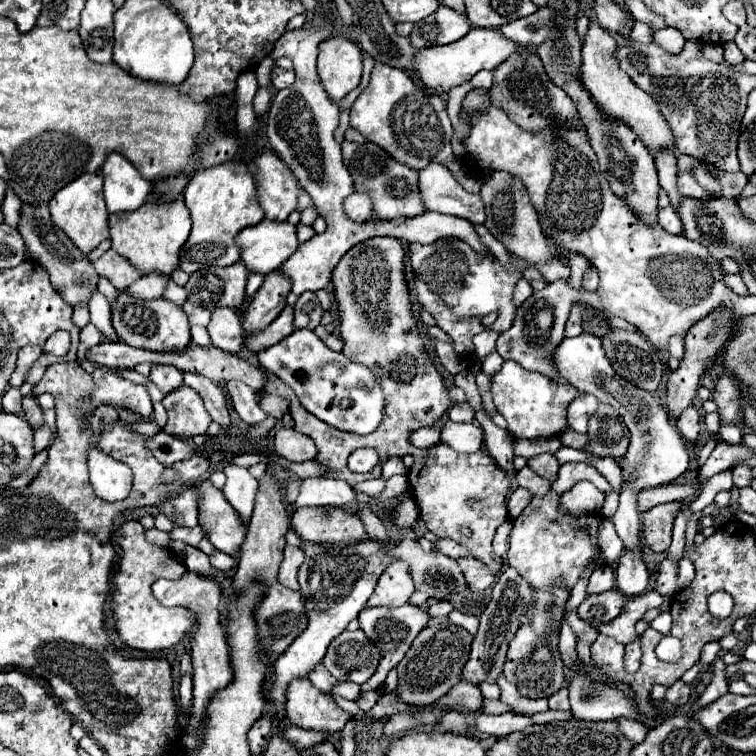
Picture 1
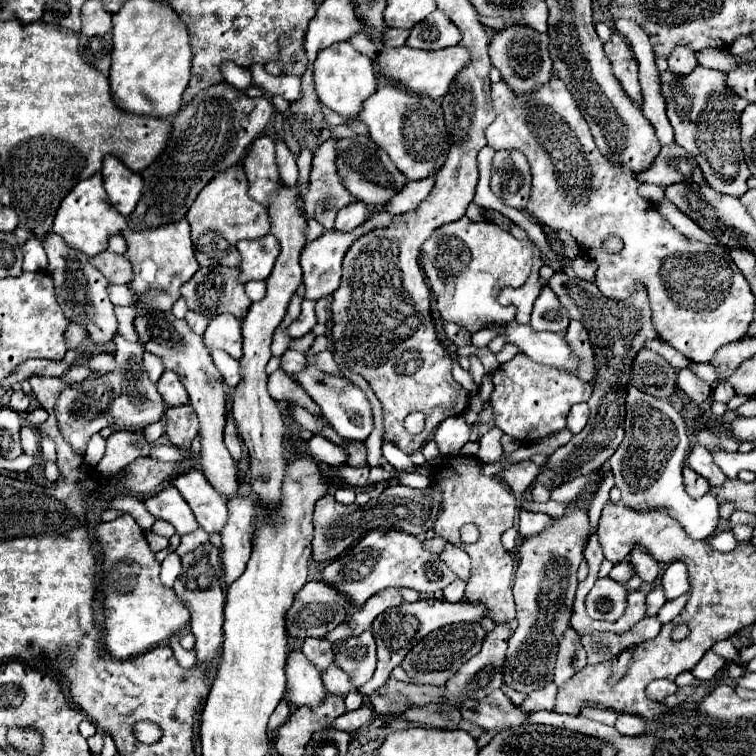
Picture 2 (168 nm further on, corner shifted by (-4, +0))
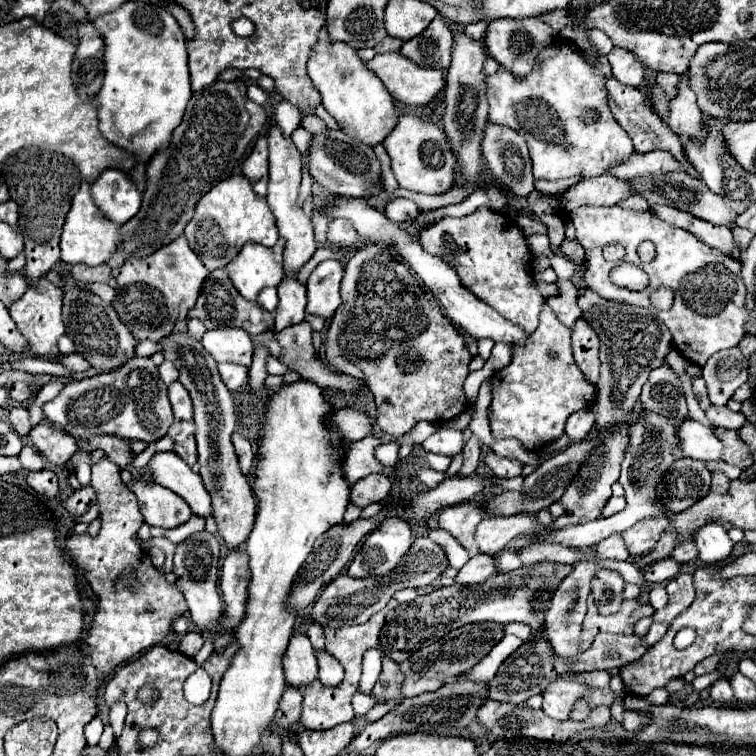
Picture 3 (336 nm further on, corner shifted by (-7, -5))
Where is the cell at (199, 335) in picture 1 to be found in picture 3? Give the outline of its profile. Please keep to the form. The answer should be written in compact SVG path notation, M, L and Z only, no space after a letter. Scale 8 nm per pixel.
M218 364L218 372L220 372L220 378L228 386L230 392L236 392L236 390L240 390L246 384L246 372L248 372L246 366L240 366L240 364Z

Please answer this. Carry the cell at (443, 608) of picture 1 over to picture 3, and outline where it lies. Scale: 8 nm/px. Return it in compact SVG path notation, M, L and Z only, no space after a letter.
M480 552L478 556L472 556L464 564L464 568L460 570L456 582L460 582L460 584L476 584L476 582L482 582L482 580L490 578L494 572L496 572L494 558Z

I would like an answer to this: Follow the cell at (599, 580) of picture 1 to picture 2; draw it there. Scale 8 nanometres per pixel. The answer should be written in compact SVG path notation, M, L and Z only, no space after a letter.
M623 561L623 563L617 563L617 565L611 569L609 579L615 579L615 581L619 581L619 583L627 583L633 575L635 575L633 565L627 563L627 561Z

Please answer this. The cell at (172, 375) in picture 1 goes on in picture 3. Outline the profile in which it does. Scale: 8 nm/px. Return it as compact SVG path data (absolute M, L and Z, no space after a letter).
M174 382L168 386L168 398L172 402L172 410L176 420L192 420L192 408L190 408L190 394L186 388L182 388L180 382Z

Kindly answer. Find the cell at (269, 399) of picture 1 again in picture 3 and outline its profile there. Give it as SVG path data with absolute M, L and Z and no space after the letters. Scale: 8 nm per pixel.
M352 408L336 410L330 416L330 424L334 430L338 430L342 434L344 440L350 440L350 442L362 440L368 434L372 434L372 424L370 424L368 416L364 412L356 412Z

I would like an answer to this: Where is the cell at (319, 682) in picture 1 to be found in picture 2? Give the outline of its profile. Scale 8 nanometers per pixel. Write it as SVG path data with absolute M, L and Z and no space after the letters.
M307 639L301 647L303 655L307 655L307 659L317 667L319 673L325 673L329 669L329 665L333 663L333 651L331 651L331 643L327 639Z

